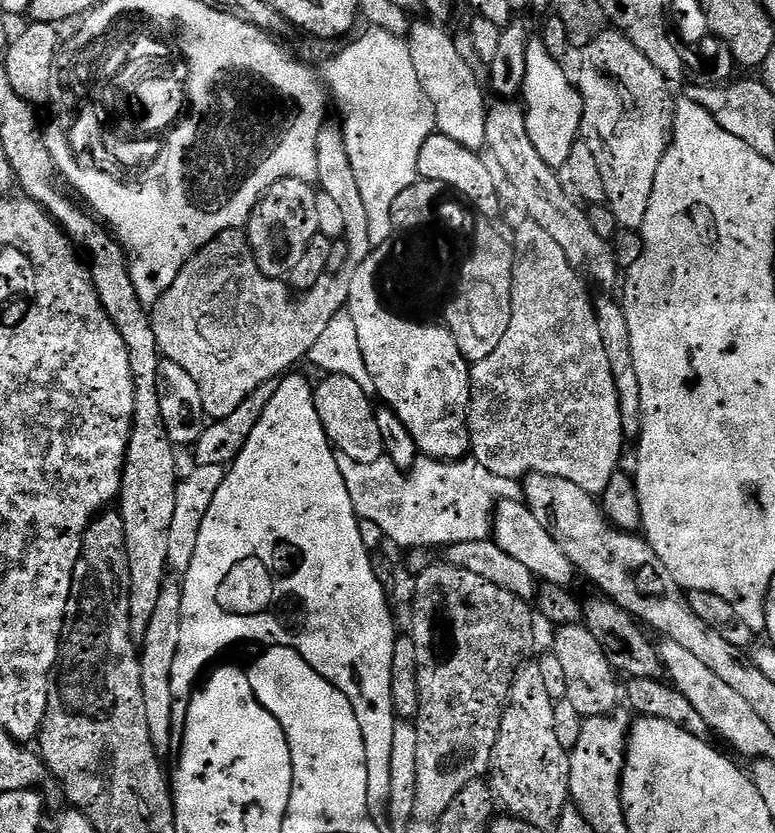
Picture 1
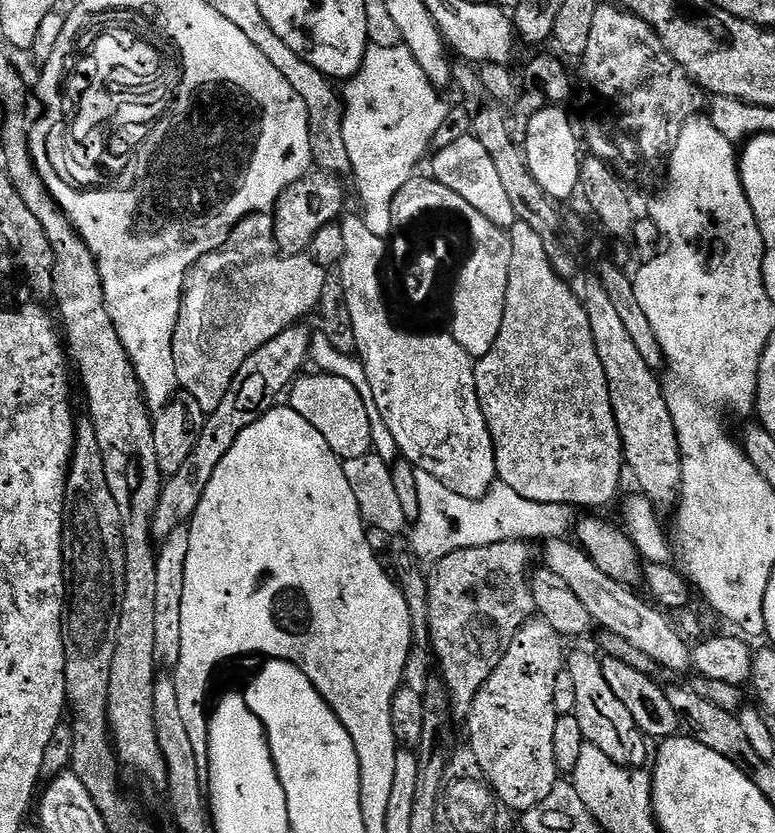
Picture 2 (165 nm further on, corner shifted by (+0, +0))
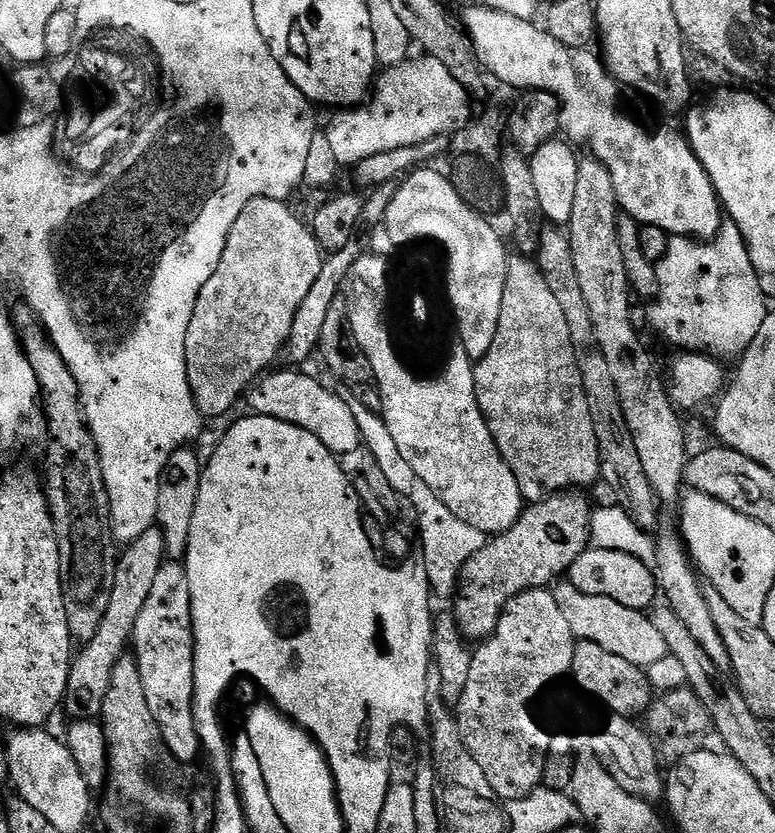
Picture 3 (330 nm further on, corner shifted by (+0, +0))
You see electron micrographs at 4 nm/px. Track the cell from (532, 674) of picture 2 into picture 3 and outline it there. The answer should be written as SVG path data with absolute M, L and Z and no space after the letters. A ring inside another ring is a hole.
M532 588L529 592L518 594L506 605L496 629L472 653L470 678L466 682L466 690L462 690L462 698L454 706L454 715L462 730L466 750L474 762L478 762L482 774L486 774L486 782L490 782L490 790L494 790L501 801L520 800L541 787L553 733L548 732L547 726L540 721L536 707L548 687L551 689L571 673L576 642L570 622L566 622L551 591L548 588Z

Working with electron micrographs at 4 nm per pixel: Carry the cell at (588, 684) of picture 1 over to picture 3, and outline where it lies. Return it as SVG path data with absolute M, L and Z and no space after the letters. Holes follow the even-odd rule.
M611 714L605 715L605 717L605 720L593 730L587 747L599 758L602 766L606 766L606 770L614 778L614 782L618 782L618 786L622 786L622 790L649 802L663 801L666 796L666 776L663 771L660 773L660 760L656 757L655 746L652 745L653 737L641 725L640 729L636 725L639 723L635 719Z

